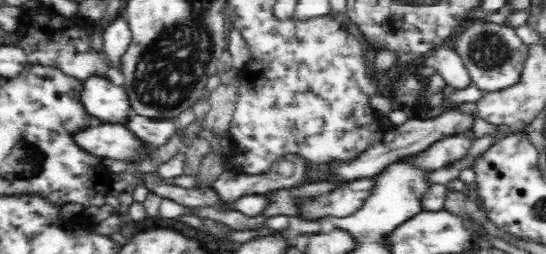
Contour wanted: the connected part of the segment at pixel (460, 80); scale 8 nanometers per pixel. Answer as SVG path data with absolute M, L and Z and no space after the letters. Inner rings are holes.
M445 44L441 47L436 47L425 59L425 64L436 68L446 81L445 85L455 91L460 89L468 89L473 84L470 72L464 66L462 58L451 50L450 44Z

